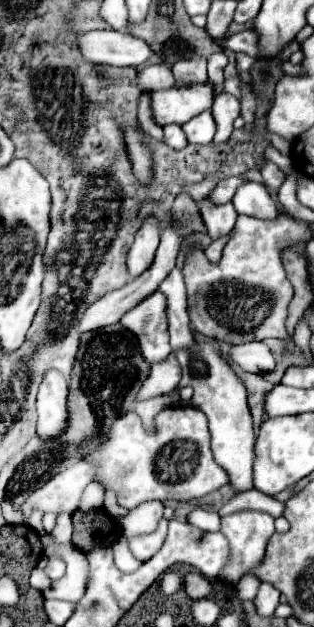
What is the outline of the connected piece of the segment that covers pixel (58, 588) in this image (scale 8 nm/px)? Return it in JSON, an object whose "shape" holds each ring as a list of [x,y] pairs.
{"shape":[[[49,534],[50,544],[45,551],[47,557],[59,555],[68,564],[66,576],[58,582],[52,582],[51,587],[43,592],[44,601],[78,602],[86,590],[86,578],[88,578],[88,562],[84,560],[82,552],[74,546],[60,545]]]}

